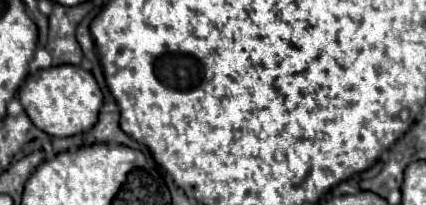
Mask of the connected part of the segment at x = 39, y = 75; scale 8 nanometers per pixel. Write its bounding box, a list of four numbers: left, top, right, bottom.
[19,65,103,137]

